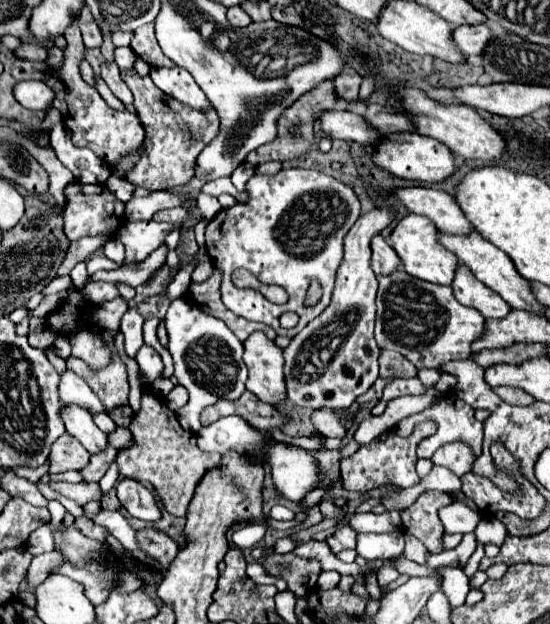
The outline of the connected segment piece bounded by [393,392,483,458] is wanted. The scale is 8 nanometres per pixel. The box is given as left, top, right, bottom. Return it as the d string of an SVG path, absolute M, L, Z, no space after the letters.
M445 392L443 396L439 396L439 400L437 400L433 406L425 408L425 410L419 412L419 414L411 414L409 418L397 422L397 424L393 426L393 432L399 434L399 436L403 436L403 438L407 438L407 436L411 434L413 426L415 426L417 422L421 422L421 420L427 420L427 418L433 418L433 420L437 422L437 434L433 434L433 436L425 438L423 442L419 442L419 446L417 446L417 456L419 456L419 458L431 458L437 448L441 448L441 446L445 446L445 444L449 444L449 442L469 442L469 446L473 448L473 452L479 454L479 448L481 448L481 442L483 442L483 424L475 420L473 408L467 406L463 400L459 400L459 398L455 396L455 392Z

